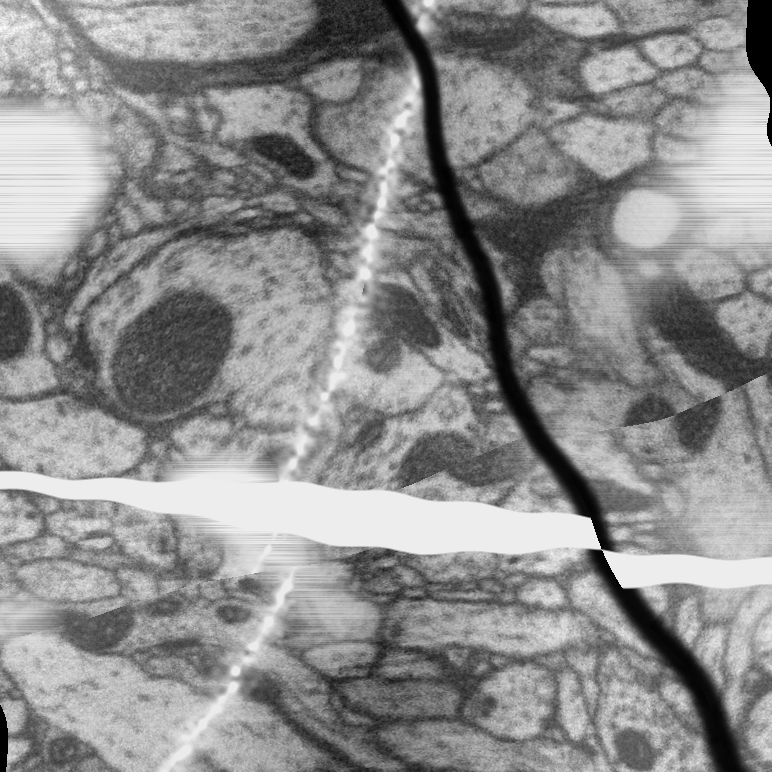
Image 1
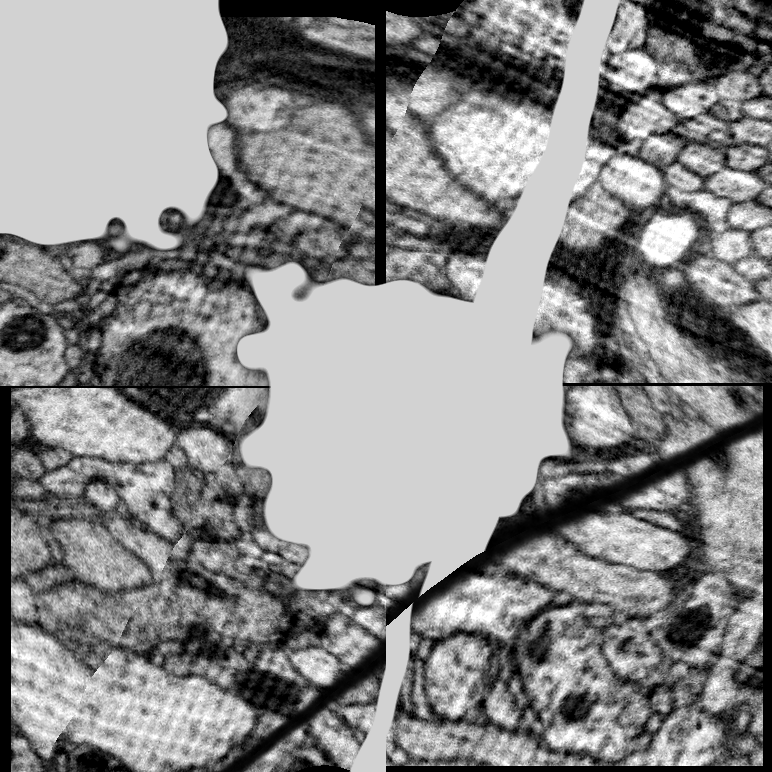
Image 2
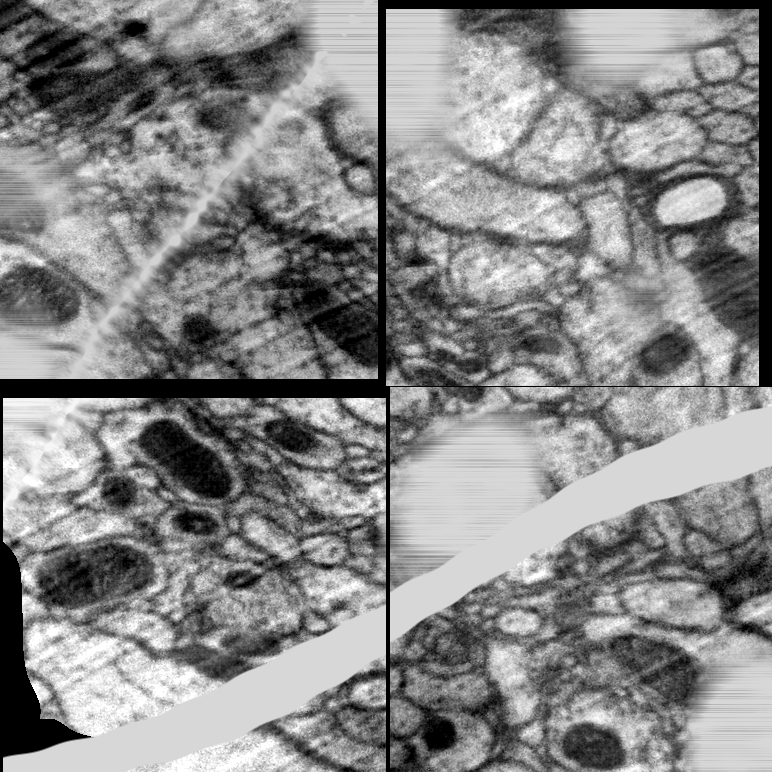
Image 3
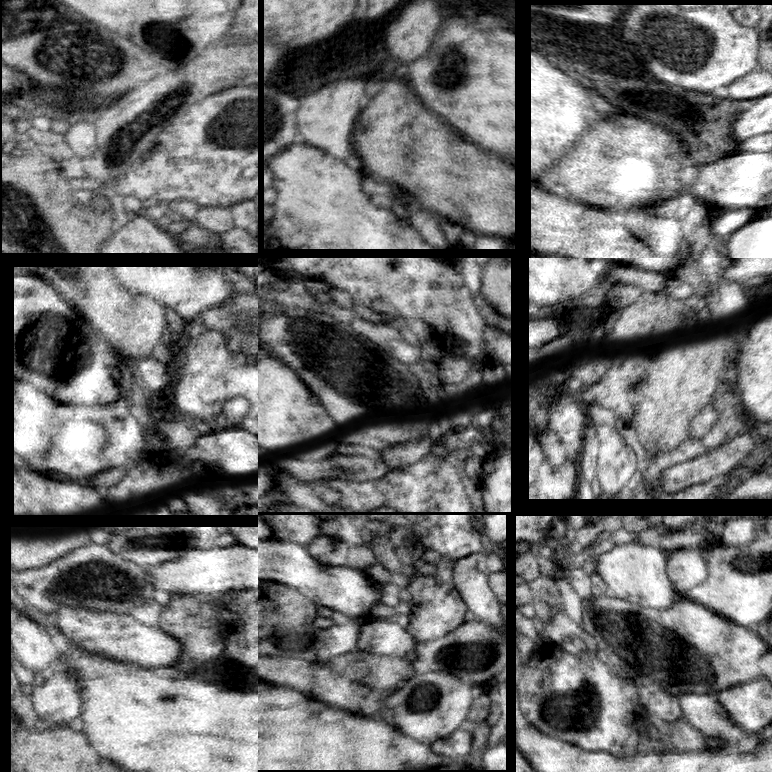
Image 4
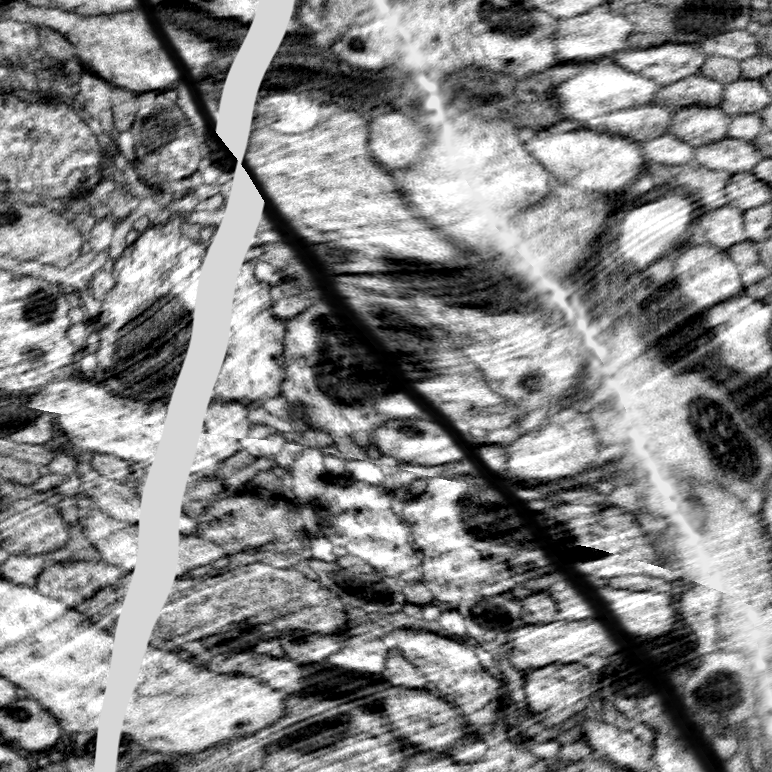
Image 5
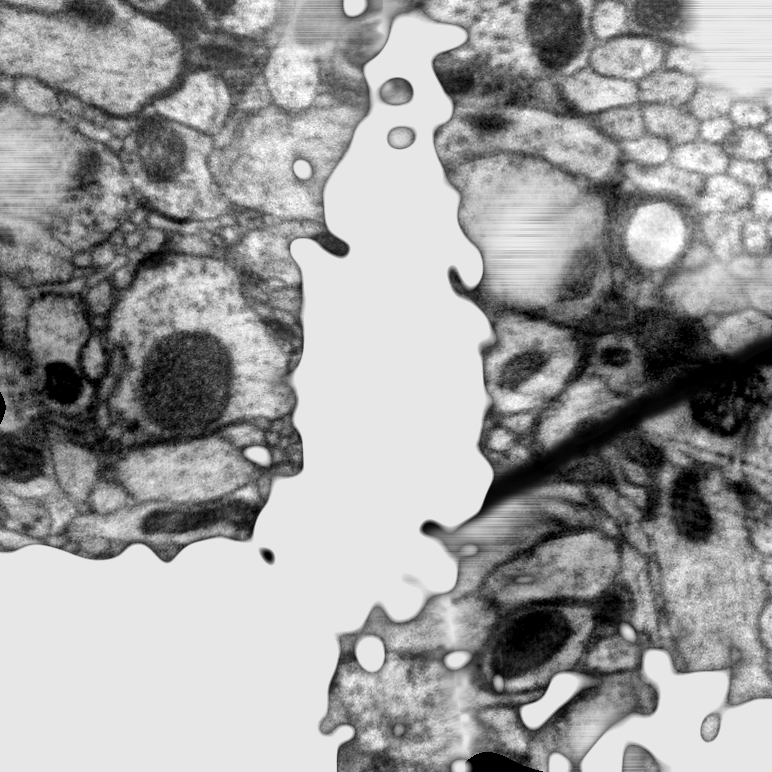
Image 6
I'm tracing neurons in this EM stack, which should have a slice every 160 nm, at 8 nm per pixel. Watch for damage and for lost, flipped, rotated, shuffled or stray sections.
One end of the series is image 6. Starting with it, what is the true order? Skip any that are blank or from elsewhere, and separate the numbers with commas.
6, 5, 2, 1, 3, 4

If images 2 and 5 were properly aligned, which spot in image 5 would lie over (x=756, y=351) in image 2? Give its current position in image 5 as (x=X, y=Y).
(x=731, y=347)

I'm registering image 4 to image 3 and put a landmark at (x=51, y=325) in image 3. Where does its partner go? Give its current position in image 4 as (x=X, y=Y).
(x=66, y=376)

